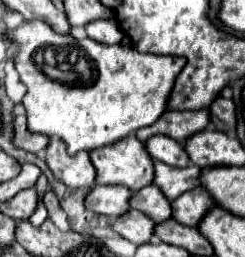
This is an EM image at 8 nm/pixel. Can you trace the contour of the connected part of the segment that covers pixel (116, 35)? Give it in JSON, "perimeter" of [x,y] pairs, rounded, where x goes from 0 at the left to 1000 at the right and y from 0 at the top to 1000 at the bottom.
{"perimeter":[[[384,78],[351,101],[351,132],[416,171],[482,171],[506,140],[473,78]]]}

